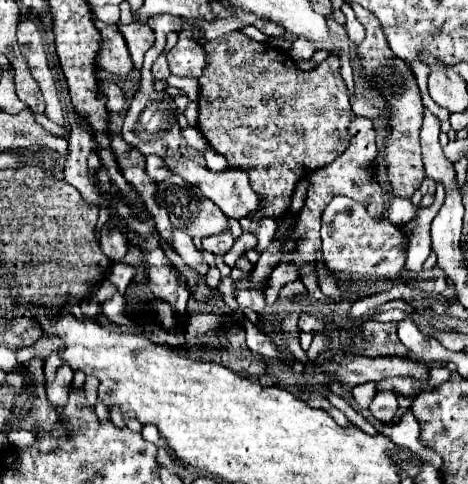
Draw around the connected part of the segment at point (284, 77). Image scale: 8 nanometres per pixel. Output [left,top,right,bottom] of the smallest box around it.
[198,30,356,222]

